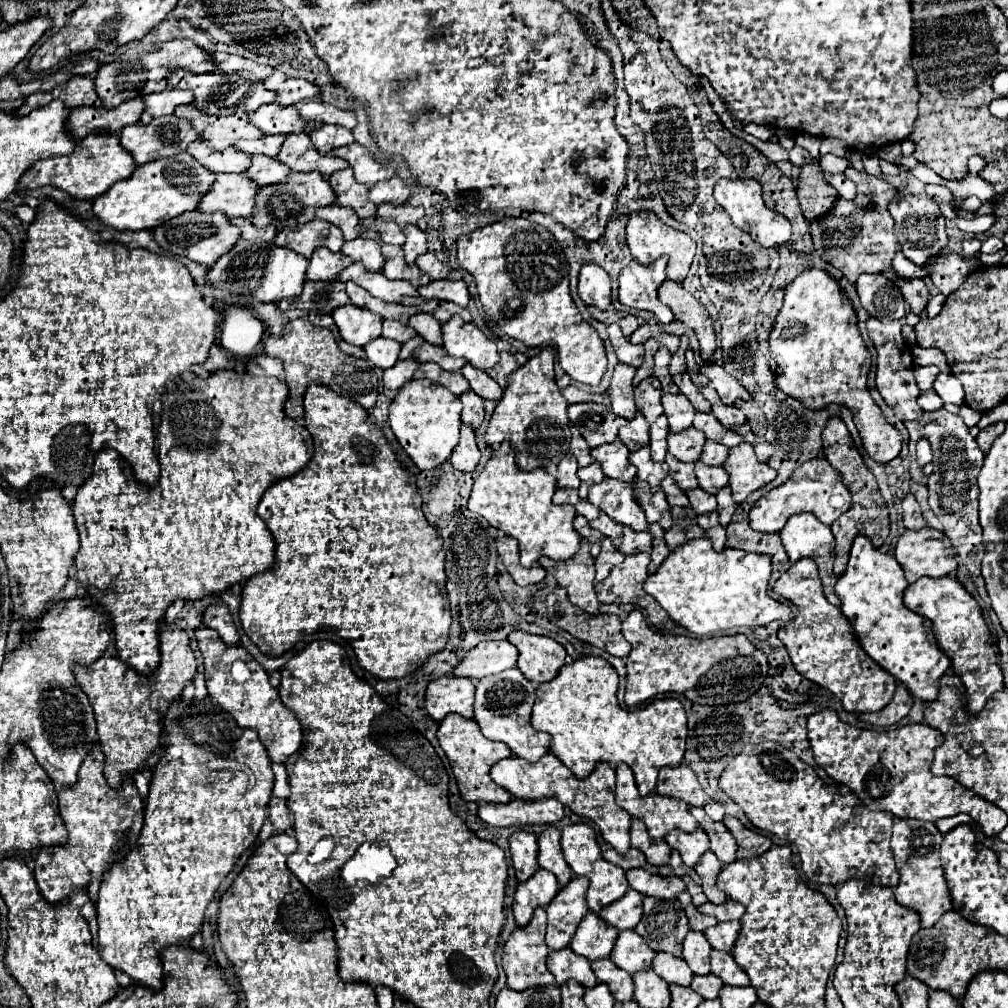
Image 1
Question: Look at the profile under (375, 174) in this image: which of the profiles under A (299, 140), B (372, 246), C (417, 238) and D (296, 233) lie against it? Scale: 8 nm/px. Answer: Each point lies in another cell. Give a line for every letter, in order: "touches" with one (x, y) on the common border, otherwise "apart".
A: touches (345, 161)
B: apart
C: apart
D: apart

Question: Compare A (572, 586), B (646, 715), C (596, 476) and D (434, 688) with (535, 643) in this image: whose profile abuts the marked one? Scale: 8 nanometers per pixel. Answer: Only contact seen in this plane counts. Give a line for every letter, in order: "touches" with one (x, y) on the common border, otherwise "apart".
A: apart
B: touches (554, 677)
C: apart
D: apart

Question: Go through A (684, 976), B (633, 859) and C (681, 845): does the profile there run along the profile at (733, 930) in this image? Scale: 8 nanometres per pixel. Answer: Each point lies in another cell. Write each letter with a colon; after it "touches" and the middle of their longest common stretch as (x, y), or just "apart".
A: apart
B: apart
C: apart

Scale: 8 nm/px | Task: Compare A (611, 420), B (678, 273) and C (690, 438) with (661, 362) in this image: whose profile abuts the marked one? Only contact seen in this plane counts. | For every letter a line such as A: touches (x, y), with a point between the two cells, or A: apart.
A: apart
B: apart
C: apart

